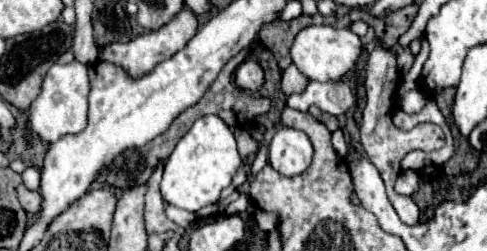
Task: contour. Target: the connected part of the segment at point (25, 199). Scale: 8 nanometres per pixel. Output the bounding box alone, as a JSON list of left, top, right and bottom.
[18,185,42,215]

